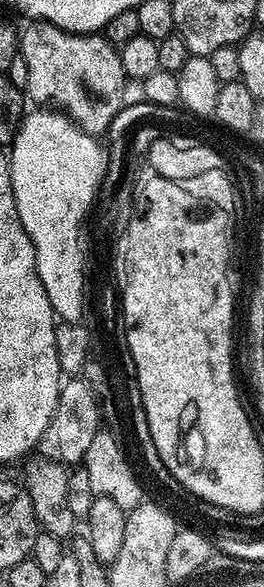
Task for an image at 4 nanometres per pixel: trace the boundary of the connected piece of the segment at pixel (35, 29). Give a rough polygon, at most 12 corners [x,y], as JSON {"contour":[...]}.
{"contour":[[33,22],[26,95],[100,137],[125,106],[103,34]]}

